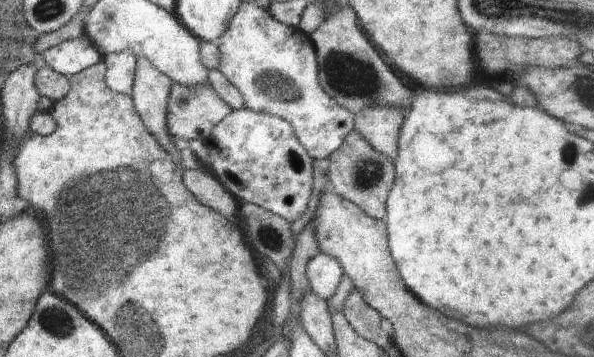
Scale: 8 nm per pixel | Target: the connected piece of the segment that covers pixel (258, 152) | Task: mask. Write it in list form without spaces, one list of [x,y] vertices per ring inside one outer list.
[[[246,107],[233,109],[214,126],[205,144],[210,157],[208,170],[232,196],[240,198],[241,202],[258,205],[291,223],[300,218],[308,208],[312,194],[314,159],[302,146],[288,120],[270,113],[254,112]]]

